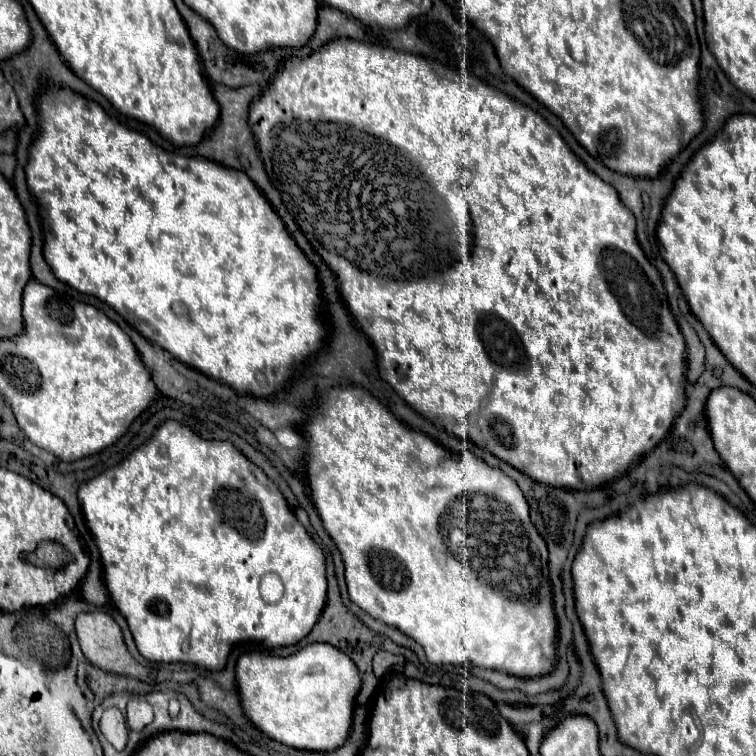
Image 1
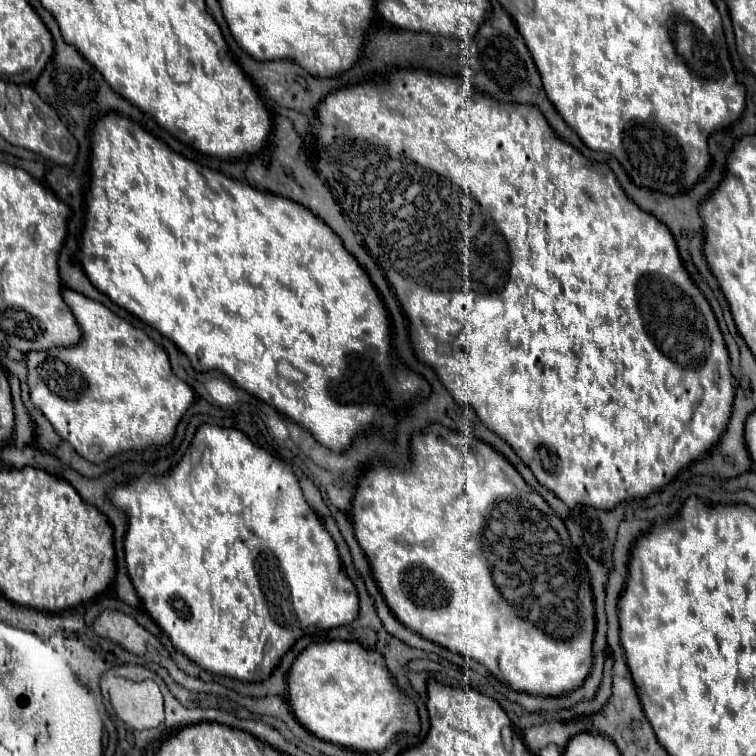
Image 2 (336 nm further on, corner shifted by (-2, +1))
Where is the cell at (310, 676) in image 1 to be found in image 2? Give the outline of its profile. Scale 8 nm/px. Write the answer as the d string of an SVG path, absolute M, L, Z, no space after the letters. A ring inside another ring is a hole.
M356 641L308 645L288 675L288 703L294 717L316 737L362 753L380 753L402 733L418 735L420 719L414 699L392 679L384 655Z

